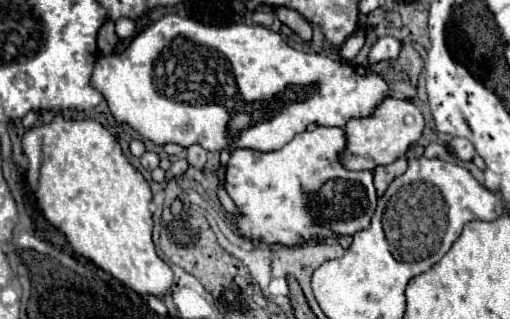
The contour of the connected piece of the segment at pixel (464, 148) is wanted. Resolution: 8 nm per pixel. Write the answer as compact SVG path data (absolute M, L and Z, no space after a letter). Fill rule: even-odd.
M453 138L451 142L449 142L449 148L453 150L453 154L459 158L459 160L463 160L463 162L471 162L473 158L475 158L475 148L473 148L473 144L467 140L467 138Z

